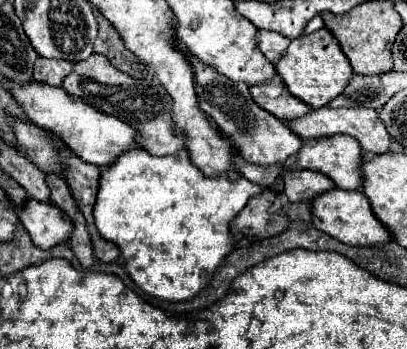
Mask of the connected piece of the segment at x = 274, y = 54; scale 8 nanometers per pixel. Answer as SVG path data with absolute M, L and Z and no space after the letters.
M260 30L258 32L258 46L262 50L262 54L270 60L270 62L276 62L278 58L282 58L286 54L286 48L288 48L290 40L282 34L276 34L276 32L268 32L268 30Z

